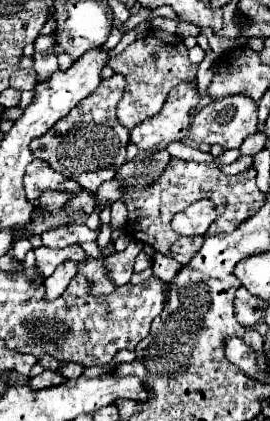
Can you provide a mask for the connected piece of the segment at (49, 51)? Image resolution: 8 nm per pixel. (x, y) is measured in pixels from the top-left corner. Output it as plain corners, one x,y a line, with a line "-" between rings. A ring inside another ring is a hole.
49,33
49,35
39,35
37,41
35,41
35,55
33,55
33,61
35,61
35,71
39,75
39,83
41,81
47,81
51,77
51,73
55,73
59,69
59,63
57,63
57,55
53,53
57,41
55,41
55,33

